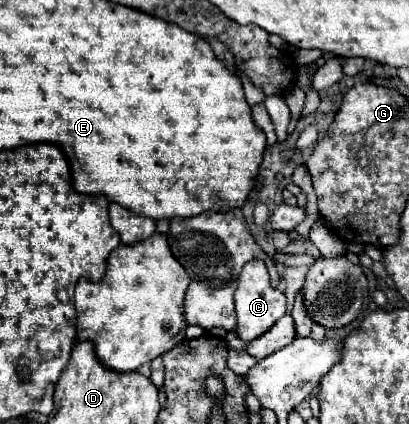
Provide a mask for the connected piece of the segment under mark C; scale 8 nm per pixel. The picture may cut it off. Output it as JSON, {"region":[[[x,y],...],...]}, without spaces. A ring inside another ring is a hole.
{"region":[[[250,260],[244,264],[244,270],[238,278],[238,290],[236,290],[234,302],[236,302],[236,314],[238,314],[236,332],[246,344],[258,338],[260,334],[264,334],[278,318],[286,314],[286,296],[278,288],[270,286],[268,270],[262,260]]]}

